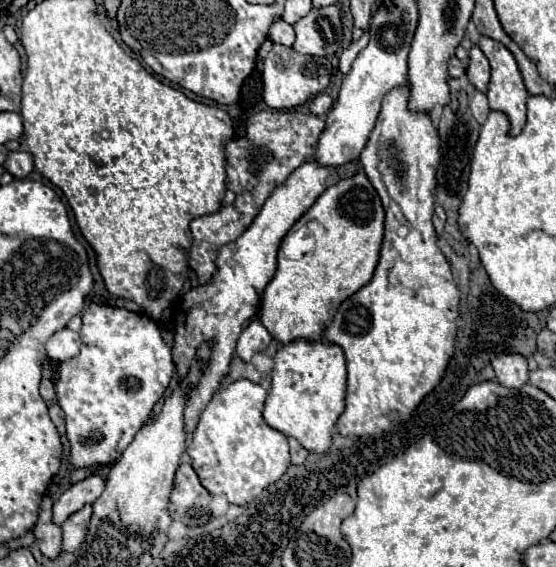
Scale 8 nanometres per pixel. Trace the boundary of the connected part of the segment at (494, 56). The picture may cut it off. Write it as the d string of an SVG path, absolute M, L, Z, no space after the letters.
M480 36L478 48L486 54L492 66L492 78L488 86L488 102L490 110L502 110L510 118L510 134L520 134L526 126L526 98L528 90L524 86L520 68L502 42L494 42L492 38Z

